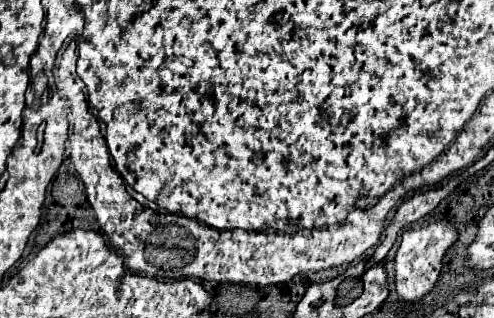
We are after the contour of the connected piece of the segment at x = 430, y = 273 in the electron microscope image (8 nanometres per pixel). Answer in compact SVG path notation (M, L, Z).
M447 221L431 223L423 229L403 233L403 241L395 255L395 289L399 293L399 299L419 301L433 289L441 271L441 259L449 249L449 245L455 243L455 239L457 239L457 231Z

